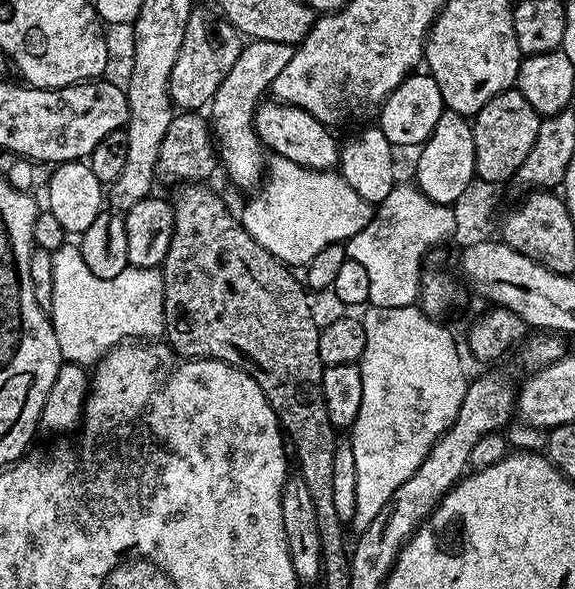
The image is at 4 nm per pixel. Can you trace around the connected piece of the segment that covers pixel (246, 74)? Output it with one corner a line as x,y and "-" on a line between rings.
250,40
209,104
209,122
222,166
239,187
256,188
265,173
265,149
254,129
254,115
262,97
272,88
276,76
290,63
296,46
271,40

